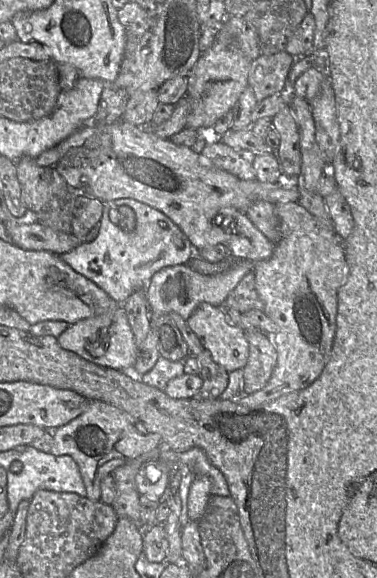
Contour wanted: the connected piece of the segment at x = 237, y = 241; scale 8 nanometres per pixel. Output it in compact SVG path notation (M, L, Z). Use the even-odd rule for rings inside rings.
M232 207L223 208L221 219L231 216L234 222L230 226L230 239L224 244L235 260L257 262L269 259L274 251L274 243L251 222L247 215Z

